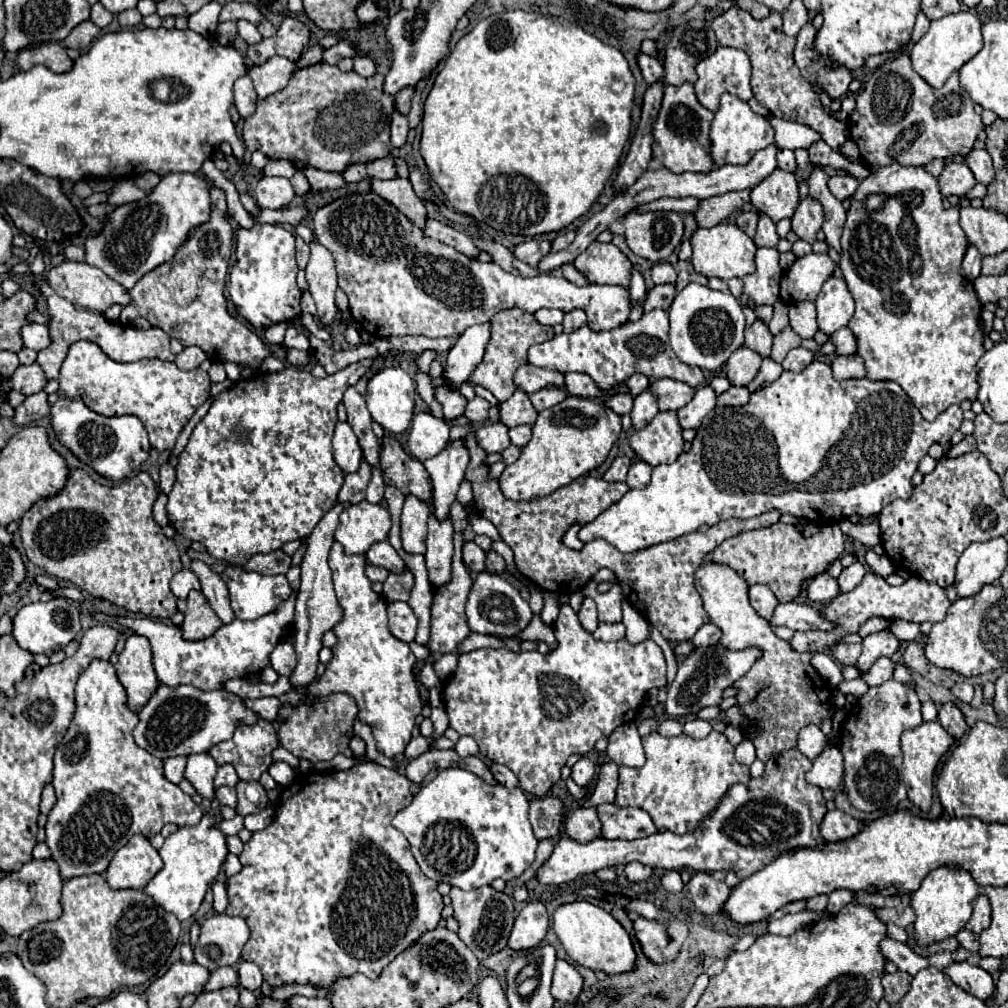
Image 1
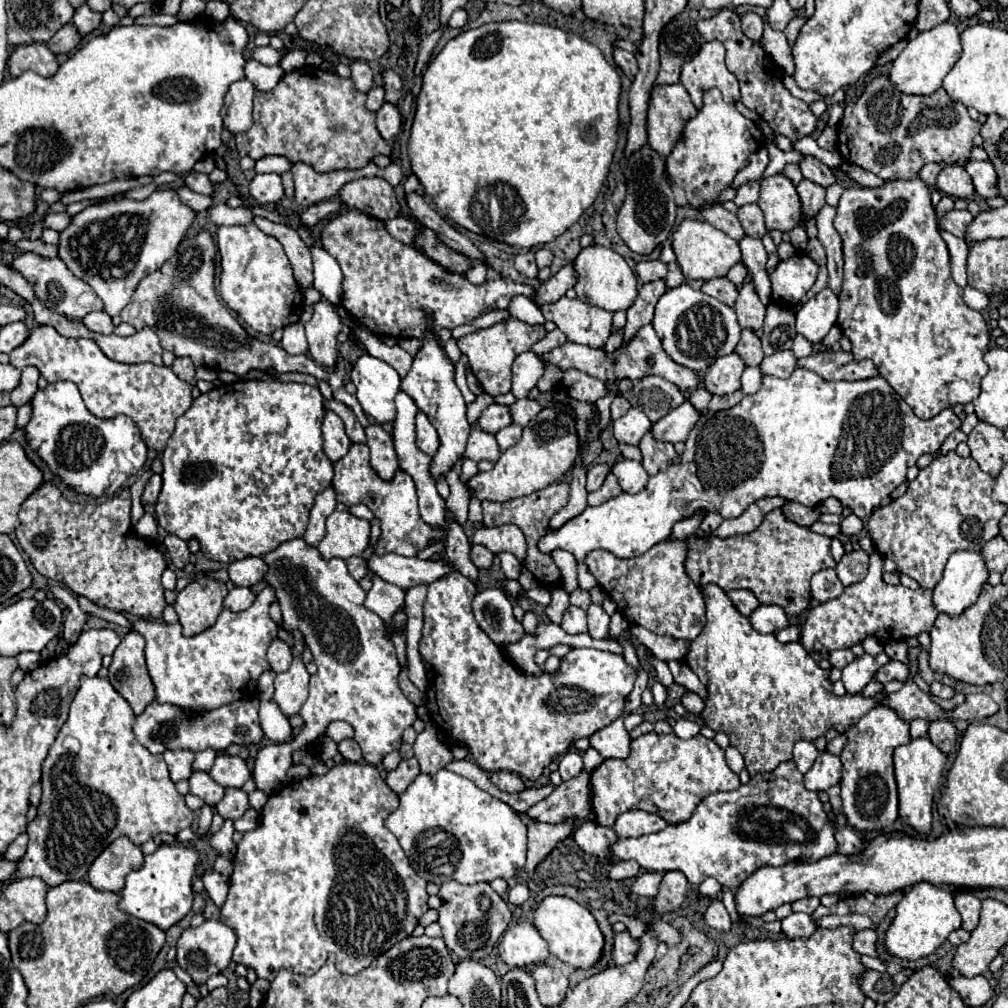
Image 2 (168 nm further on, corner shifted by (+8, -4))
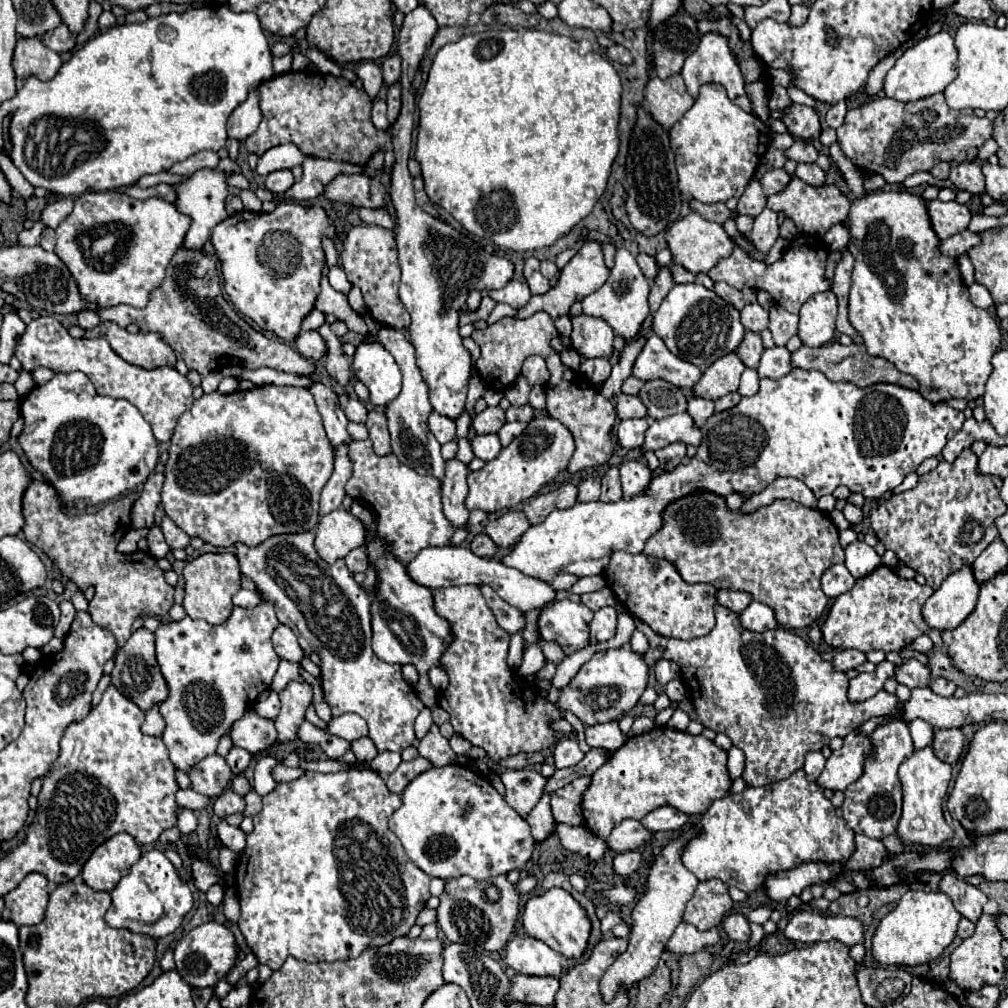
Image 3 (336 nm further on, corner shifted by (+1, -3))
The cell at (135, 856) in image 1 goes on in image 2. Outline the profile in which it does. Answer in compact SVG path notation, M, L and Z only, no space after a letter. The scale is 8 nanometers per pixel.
M128 837L106 847L88 871L88 881L98 891L122 891L128 873L144 867L144 855Z

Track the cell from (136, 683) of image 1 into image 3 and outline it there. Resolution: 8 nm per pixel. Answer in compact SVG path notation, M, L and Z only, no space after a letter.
M139 628L137 632L133 632L127 644L117 652L111 682L127 700L135 702L141 710L149 710L153 704L159 704L167 698L169 688L155 658L155 636L149 630Z

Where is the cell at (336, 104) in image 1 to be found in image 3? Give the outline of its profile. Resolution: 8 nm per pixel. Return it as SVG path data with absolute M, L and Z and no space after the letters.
M311 70L285 72L261 82L257 92L263 118L259 128L245 140L247 150L257 156L273 146L293 142L307 156L363 166L377 150L393 148L391 134L377 130L371 122L371 98L345 78L333 78Z

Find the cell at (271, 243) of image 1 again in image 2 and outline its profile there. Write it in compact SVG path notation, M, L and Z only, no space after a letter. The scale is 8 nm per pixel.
M254 223L218 227L216 243L220 251L220 297L254 331L270 335L274 329L296 323L302 315L302 295L292 277L290 261L282 245L264 235Z

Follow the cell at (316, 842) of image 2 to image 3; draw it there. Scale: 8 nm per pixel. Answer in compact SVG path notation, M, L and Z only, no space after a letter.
M349 770L349 772L337 772L337 774L321 774L321 772L305 772L301 778L285 784L277 784L273 792L263 796L263 810L253 816L253 832L247 836L247 848L243 850L239 858L239 870L235 872L237 890L239 890L239 902L241 902L241 918L239 928L245 936L247 946L251 952L259 958L261 964L267 964L271 970L279 970L287 956L293 956L297 960L305 962L335 962L349 956L359 956L367 946L383 946L391 942L397 936L407 936L409 928L415 924L417 914L425 908L429 894L429 876L417 868L409 856L405 854L399 838L387 828L387 822L391 814L401 806L401 796L391 794L385 786L383 776L371 770Z

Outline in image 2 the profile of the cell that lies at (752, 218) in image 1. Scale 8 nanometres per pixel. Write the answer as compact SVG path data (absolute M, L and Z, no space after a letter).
M722 205L704 207L704 209L700 209L700 213L704 215L704 219L706 219L710 225L714 225L714 227L720 229L720 231L724 231L724 233L730 235L732 239L740 241L740 239L744 237L744 229L742 229L738 217L736 217L734 213L730 213L730 211L726 211Z

